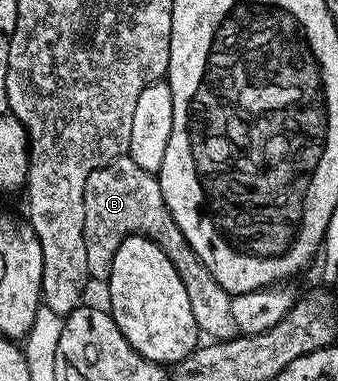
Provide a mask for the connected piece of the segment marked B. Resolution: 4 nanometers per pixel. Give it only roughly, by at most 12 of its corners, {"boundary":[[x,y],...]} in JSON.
{"boundary":[[123,156],[84,188],[91,279],[109,279],[133,234],[172,260],[203,335],[239,333],[164,204],[157,177]]}

